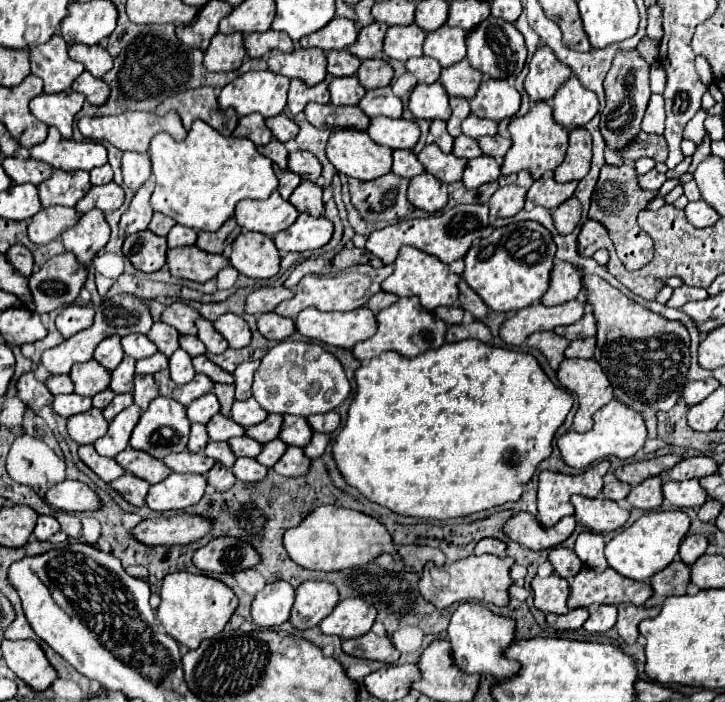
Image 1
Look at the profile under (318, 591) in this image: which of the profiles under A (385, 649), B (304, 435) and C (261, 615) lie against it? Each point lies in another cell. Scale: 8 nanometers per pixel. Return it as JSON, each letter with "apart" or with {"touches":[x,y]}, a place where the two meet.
{"A":"apart","B":"apart","C":{"touches":[292,605]}}

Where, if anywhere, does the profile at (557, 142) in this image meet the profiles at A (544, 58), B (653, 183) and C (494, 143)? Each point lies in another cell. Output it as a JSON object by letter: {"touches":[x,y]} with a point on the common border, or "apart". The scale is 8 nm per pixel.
{"A":{"touches":[541,101]},"B":"apart","C":{"touches":[508,149]}}

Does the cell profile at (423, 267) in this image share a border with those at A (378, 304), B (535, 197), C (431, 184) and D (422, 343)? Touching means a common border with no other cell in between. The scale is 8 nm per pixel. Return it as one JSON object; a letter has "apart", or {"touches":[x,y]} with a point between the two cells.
{"A":{"touches":[390,293]},"B":"apart","C":"apart","D":{"touches":[419,302]}}

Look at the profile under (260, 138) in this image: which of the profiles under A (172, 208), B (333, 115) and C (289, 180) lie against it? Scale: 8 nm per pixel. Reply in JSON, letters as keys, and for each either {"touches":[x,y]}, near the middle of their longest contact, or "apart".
{"A":{"touches":[247,139]},"B":"apart","C":"apart"}

